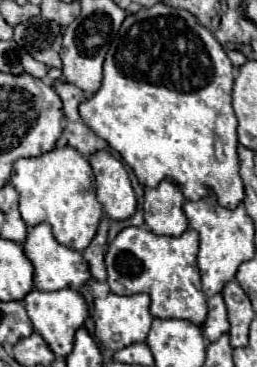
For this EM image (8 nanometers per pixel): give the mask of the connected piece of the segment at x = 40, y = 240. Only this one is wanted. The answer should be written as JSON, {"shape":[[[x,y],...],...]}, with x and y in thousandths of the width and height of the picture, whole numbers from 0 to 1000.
{"shape":[[[160,608],[160,613],[113,619],[105,651],[82,662],[82,673],[89,673],[89,689],[105,695],[105,706],[136,728],[136,744],[128,744],[136,787],[160,787],[160,793],[222,793],[245,782],[292,782],[300,787],[331,766],[354,760],[339,711],[315,700],[307,684],[284,684],[284,678],[222,662],[222,651],[198,635],[198,613]]]}

